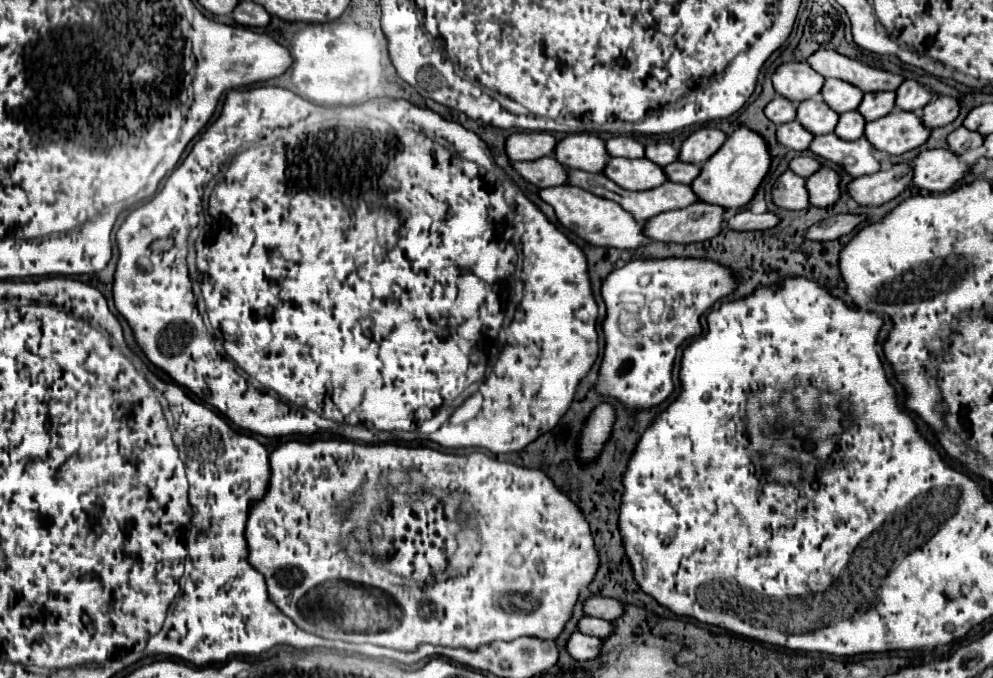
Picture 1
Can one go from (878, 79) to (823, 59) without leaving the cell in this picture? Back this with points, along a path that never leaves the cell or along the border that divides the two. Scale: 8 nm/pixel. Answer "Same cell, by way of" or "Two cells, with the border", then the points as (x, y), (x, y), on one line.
Same cell, by way of (857, 68)

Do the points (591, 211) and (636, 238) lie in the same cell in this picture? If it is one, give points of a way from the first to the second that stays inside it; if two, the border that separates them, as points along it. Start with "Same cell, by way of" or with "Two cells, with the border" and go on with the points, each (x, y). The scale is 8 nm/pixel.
Same cell, by way of (615, 227)

